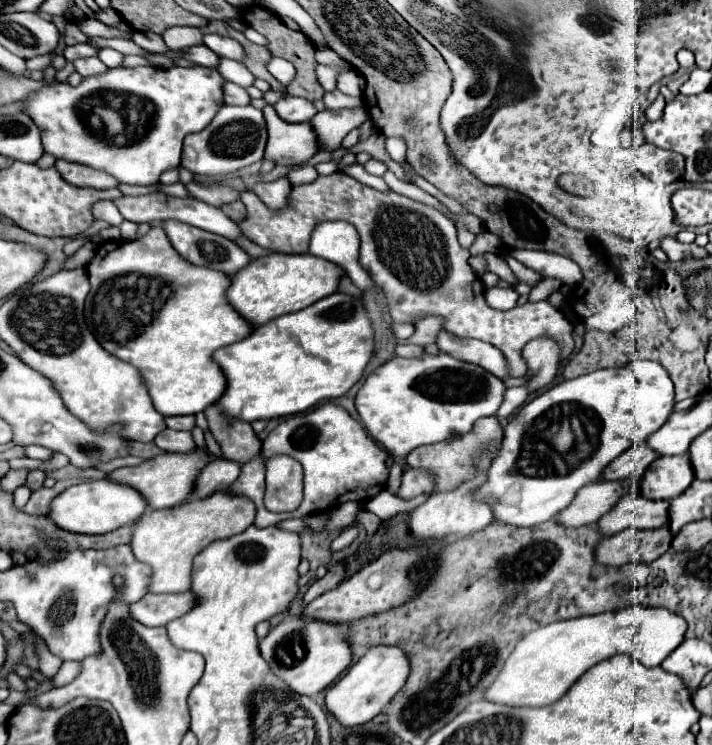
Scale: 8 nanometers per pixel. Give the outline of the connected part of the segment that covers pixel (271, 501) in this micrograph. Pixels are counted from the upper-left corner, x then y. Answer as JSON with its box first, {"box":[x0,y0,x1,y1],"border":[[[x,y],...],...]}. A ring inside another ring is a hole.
{"box":[266,456,302,512],"border":[[[276,456],[266,466],[266,508],[292,512],[302,502],[302,466],[288,456]]]}

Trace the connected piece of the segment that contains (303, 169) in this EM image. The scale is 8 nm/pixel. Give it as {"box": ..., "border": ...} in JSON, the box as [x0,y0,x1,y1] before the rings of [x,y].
{"box":[287,165,318,186],"border":[[[300,165],[293,168],[287,175],[293,186],[313,182],[318,177],[315,167]]]}

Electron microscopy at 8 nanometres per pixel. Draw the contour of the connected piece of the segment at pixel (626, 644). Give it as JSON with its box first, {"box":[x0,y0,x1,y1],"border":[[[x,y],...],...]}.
{"box":[484,604,688,706],"border":[[[642,604],[540,626],[516,644],[496,682],[484,692],[484,698],[508,706],[548,706],[560,700],[586,670],[614,654],[628,652],[648,668],[660,666],[660,662],[682,644],[686,630],[688,622],[684,622],[682,616],[668,608]]]}

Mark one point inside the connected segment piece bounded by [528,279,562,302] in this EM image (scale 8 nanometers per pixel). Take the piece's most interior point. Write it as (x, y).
(547, 285)

